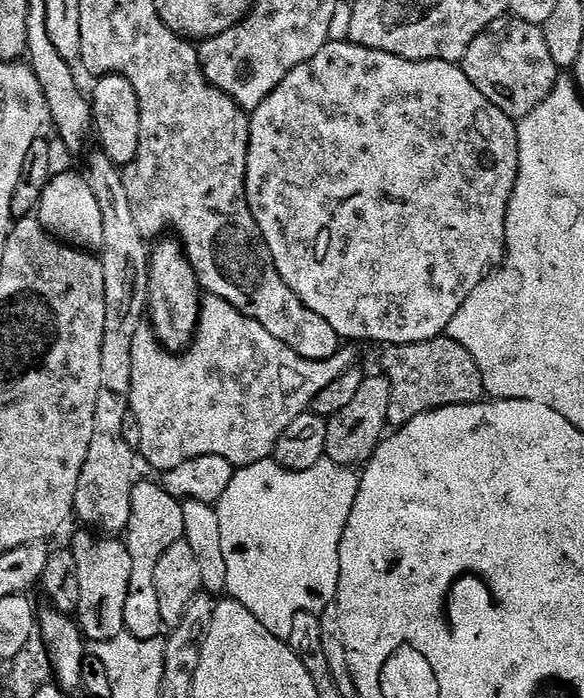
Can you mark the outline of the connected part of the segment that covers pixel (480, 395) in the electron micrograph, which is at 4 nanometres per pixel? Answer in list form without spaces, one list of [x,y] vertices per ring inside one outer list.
[[[448,335],[435,336],[426,342],[414,342],[413,344],[393,344],[385,347],[383,375],[387,376],[392,391],[392,405],[388,411],[388,422],[393,429],[398,429],[410,418],[418,418],[418,414],[426,414],[435,408],[442,406],[454,406],[455,404],[478,404],[485,399],[484,379],[482,370],[478,370],[478,362],[466,350],[466,346],[460,346]]]

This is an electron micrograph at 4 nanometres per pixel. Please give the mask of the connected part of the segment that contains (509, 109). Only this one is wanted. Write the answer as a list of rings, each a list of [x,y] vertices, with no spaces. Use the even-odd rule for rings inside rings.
[[[495,20],[485,32],[474,38],[474,42],[470,42],[462,61],[466,78],[470,78],[470,82],[474,82],[494,106],[517,122],[547,98],[558,79],[558,69],[550,56],[544,33],[541,25],[525,20]]]

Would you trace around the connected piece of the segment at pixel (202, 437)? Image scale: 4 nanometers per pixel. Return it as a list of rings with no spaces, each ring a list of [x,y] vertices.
[[[209,295],[200,301],[200,321],[192,347],[186,352],[167,352],[156,337],[156,331],[150,326],[141,326],[138,334],[134,334],[134,347],[130,354],[130,412],[138,418],[139,429],[142,430],[139,455],[142,460],[144,455],[145,462],[157,468],[160,474],[169,472],[174,466],[182,466],[182,462],[190,462],[190,458],[203,456],[226,458],[236,468],[269,459],[275,453],[286,426],[309,411],[314,397],[322,394],[334,378],[357,363],[356,352],[352,348],[355,347],[341,347],[325,360],[302,358],[302,354],[274,338],[266,326],[254,322],[254,318],[242,314],[230,302]]]

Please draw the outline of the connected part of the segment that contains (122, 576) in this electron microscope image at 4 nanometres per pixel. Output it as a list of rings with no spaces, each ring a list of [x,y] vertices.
[[[80,531],[84,532],[70,541],[74,562],[78,562],[78,582],[82,585],[78,623],[85,641],[106,642],[125,635],[126,598],[130,594],[130,550],[123,539],[108,538],[105,544],[99,544],[91,531]]]

